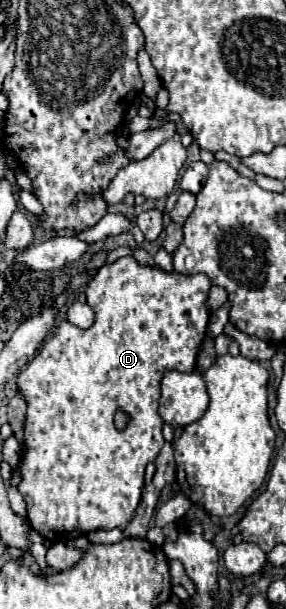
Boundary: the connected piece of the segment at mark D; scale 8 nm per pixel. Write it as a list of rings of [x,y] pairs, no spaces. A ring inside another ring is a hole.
[[[121,257],[115,263],[109,263],[97,271],[97,275],[87,283],[85,295],[87,303],[95,311],[95,323],[89,329],[79,329],[67,321],[61,321],[57,327],[57,333],[41,345],[37,351],[35,359],[27,363],[27,367],[21,371],[17,377],[17,387],[21,397],[27,403],[27,421],[25,421],[25,451],[21,453],[21,473],[23,481],[19,483],[19,491],[27,503],[27,519],[31,521],[31,527],[51,543],[59,541],[69,541],[81,535],[87,535],[97,529],[125,529],[127,523],[131,521],[139,501],[141,501],[141,491],[143,491],[143,473],[149,461],[155,461],[159,455],[159,449],[163,447],[163,419],[157,413],[159,407],[159,395],[161,395],[161,379],[167,371],[195,371],[195,361],[201,349],[201,343],[207,335],[207,325],[209,325],[209,307],[207,307],[207,295],[211,289],[211,281],[205,273],[195,273],[195,275],[181,275],[177,271],[163,271],[159,267],[151,265],[139,265],[133,257]],[[117,411],[125,411],[129,421],[125,429],[117,429],[113,423],[113,417]]]

